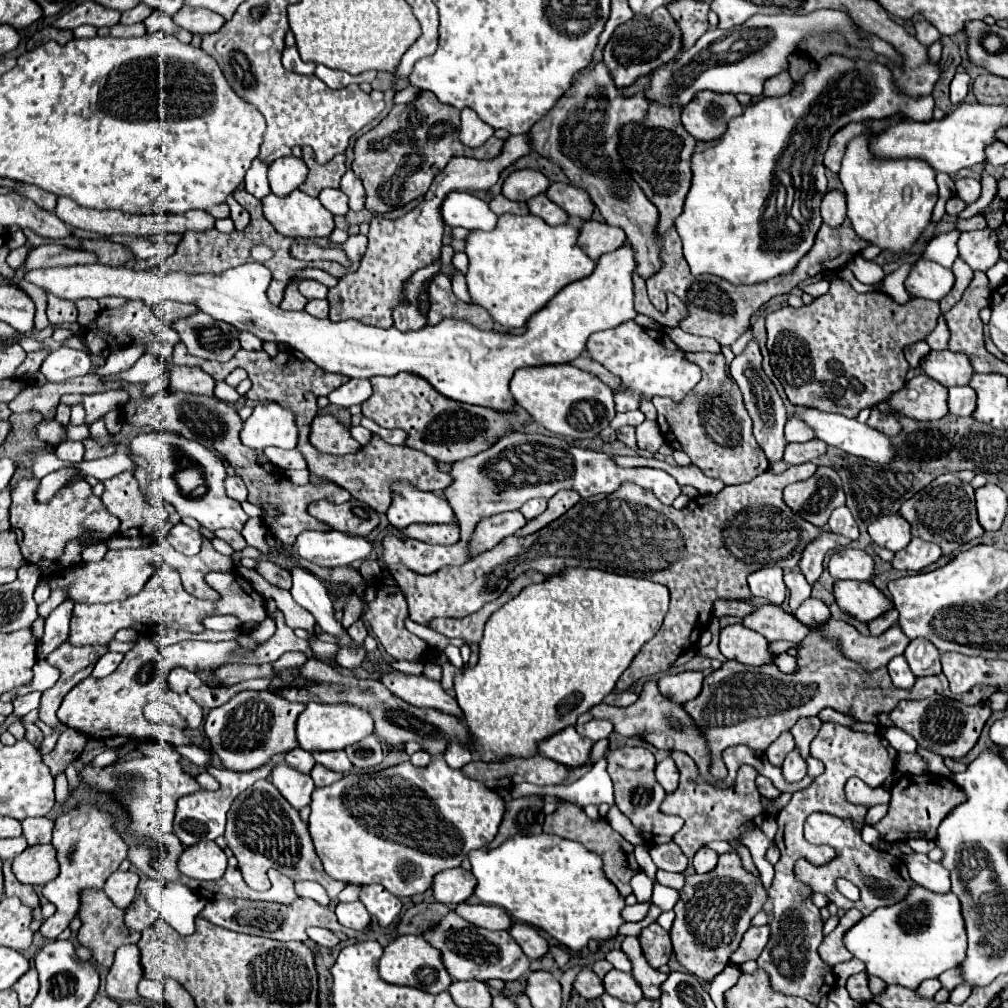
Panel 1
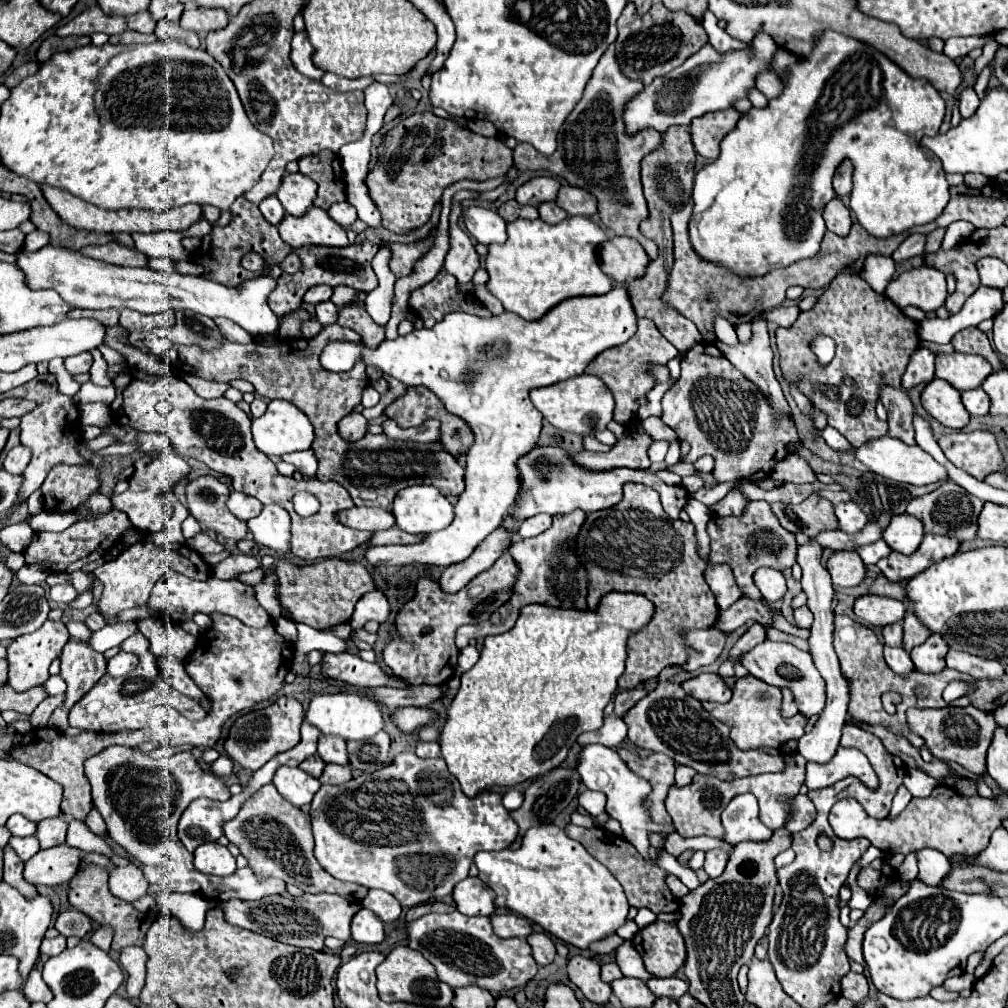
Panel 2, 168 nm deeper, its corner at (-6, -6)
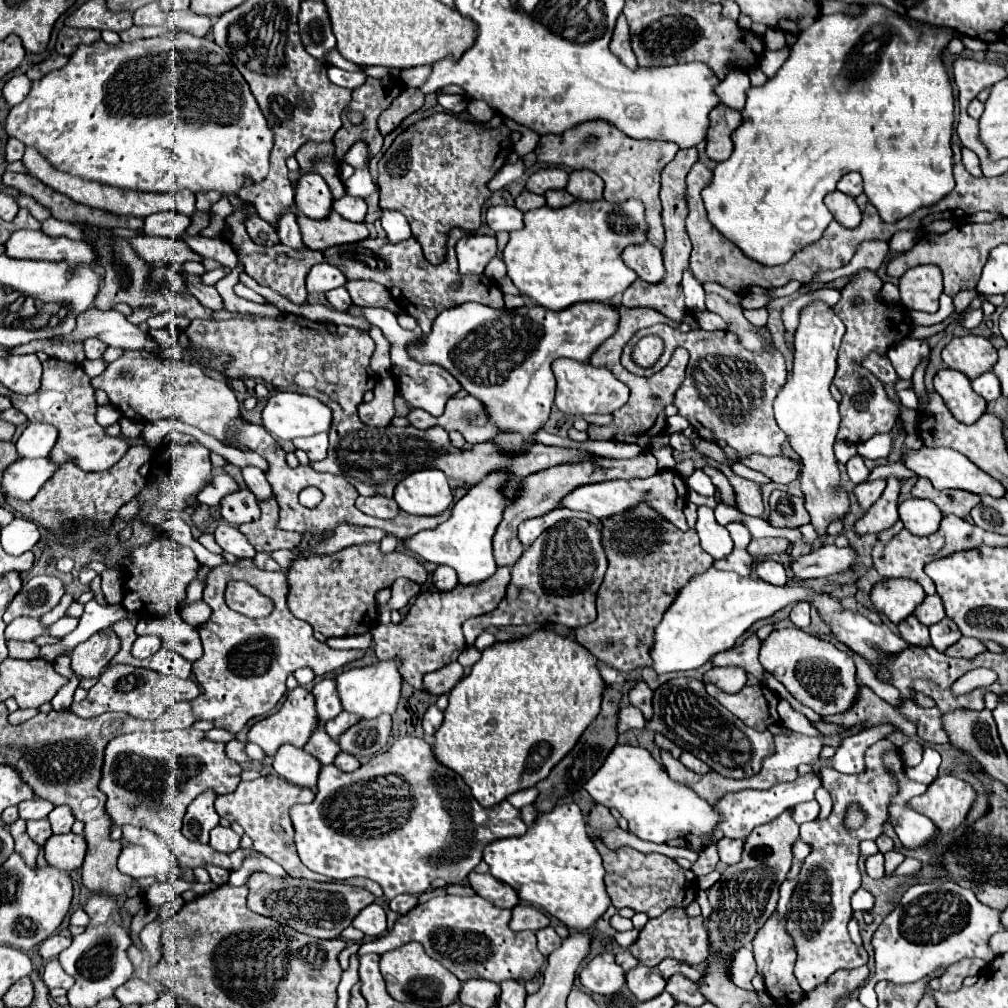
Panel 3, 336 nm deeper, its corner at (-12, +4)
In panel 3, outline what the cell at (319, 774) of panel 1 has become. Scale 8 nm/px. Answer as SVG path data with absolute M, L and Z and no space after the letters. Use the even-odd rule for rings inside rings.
M340 753L338 755L338 759L334 761L334 765L338 767L338 769L342 769L342 771L354 771L354 769L358 769L358 765L360 765L360 761L354 757L354 755L350 755L350 753Z

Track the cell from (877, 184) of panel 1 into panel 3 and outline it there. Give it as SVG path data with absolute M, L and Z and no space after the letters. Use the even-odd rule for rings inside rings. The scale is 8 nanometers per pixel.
M872 3L862 5L860 15L856 15L856 17L852 17L848 13L834 13L834 15L826 15L826 17L816 19L810 27L806 27L806 31L802 31L798 35L798 41L792 45L790 57L780 67L780 71L774 77L770 77L764 85L750 87L746 91L746 107L742 109L744 123L732 135L734 153L730 155L730 159L716 165L712 183L702 191L710 223L722 235L726 235L732 243L736 243L744 251L744 255L748 255L750 259L754 259L762 265L782 265L796 251L800 251L802 247L806 247L822 237L822 231L832 221L832 213L824 205L824 197L828 193L836 191L836 183L840 181L840 177L844 173L858 171L864 177L864 193L866 193L868 201L874 203L874 207L878 209L882 219L886 219L886 223L894 223L898 219L904 219L906 215L914 213L918 207L928 207L930 203L938 203L938 199L942 199L944 195L948 195L954 189L952 149L950 149L952 125L954 125L954 97L952 97L950 77L948 77L948 71L942 61L942 51L948 47L948 43L954 37L960 39L964 43L964 47L968 47L972 51L986 51L986 47L988 47L980 39L972 39L972 37L954 33L950 29L940 29L940 27L930 27L930 25L912 27L908 19L900 17L898 13L894 13L882 5L872 5Z

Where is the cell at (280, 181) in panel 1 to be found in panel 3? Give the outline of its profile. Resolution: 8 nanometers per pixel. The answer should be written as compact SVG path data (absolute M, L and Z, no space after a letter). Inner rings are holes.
M306 173L296 185L296 207L310 219L326 219L332 211L334 197L326 187L326 181L318 173Z

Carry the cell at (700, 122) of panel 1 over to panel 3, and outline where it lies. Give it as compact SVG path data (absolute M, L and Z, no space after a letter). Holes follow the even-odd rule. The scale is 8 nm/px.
M718 105L710 113L710 129L708 129L708 147L706 155L720 163L732 155L732 133L742 125L742 115L738 111L728 109L726 105Z

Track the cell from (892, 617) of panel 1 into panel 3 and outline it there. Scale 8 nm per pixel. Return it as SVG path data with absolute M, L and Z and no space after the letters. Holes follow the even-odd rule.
M914 615L900 621L898 623L898 629L900 629L900 637L908 643L908 645L930 645L930 635L928 635L928 627L922 625Z

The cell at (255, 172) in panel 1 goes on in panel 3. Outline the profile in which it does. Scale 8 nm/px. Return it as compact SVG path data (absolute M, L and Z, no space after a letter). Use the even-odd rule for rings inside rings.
M286 215L286 219L282 219L282 223L278 223L278 235L280 235L280 241L292 249L304 249L306 247L294 215Z

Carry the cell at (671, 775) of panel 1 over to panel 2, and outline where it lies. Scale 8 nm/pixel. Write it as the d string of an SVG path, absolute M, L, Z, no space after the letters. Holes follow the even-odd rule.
M676 765L676 787L686 787L694 775L696 775L696 771L692 767Z

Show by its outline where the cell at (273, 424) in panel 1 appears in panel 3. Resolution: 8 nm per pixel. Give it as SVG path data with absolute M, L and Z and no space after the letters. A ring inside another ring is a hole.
M274 393L262 413L264 427L278 439L296 439L330 429L332 411L320 399L302 393Z

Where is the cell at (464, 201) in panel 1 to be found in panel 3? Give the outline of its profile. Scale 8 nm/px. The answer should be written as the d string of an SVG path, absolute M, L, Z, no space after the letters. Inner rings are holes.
M496 205L496 207L490 207L486 213L486 221L488 221L490 229L494 229L494 231L522 229L524 227L522 217L524 217L524 213L510 205Z

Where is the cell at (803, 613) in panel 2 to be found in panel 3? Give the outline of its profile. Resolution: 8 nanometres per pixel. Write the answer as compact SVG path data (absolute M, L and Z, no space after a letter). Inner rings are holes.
M796 603L790 611L790 621L798 629L806 629L810 625L810 605L808 603Z

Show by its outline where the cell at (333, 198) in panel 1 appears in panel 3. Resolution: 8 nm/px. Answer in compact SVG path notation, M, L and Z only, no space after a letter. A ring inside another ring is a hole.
M344 195L342 199L334 201L334 211L338 215L342 215L344 219L350 219L354 223L364 223L366 217L366 201L360 197L352 197L352 195Z

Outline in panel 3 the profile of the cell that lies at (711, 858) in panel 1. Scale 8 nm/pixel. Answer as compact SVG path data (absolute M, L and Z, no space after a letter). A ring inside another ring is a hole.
M722 839L722 841L718 841L720 861L724 861L726 865L738 863L742 859L742 849L744 849L742 839Z

